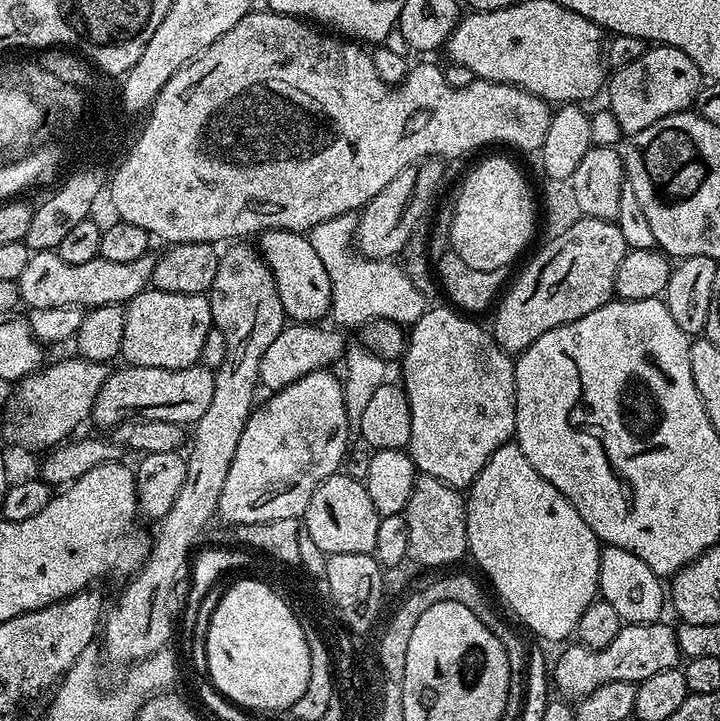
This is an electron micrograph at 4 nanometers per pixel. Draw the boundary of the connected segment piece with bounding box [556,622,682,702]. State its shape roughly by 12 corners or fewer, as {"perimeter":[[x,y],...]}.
{"perimeter":[[624,624],[605,648],[556,660],[572,702],[606,682],[636,684],[681,663],[676,628]]}

